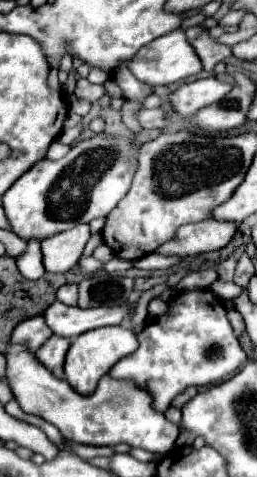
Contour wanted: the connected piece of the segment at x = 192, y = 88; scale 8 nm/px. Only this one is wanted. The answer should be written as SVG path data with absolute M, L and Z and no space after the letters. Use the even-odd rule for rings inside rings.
M210 76L210 78L182 84L180 88L176 88L176 92L170 94L170 102L178 114L192 116L198 110L214 102L220 102L230 90L232 90L232 84L222 82L216 76Z

